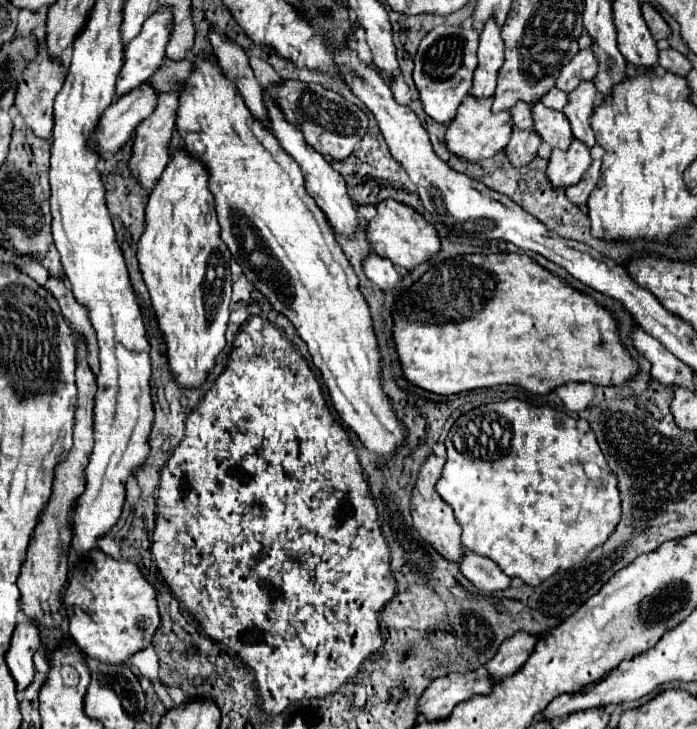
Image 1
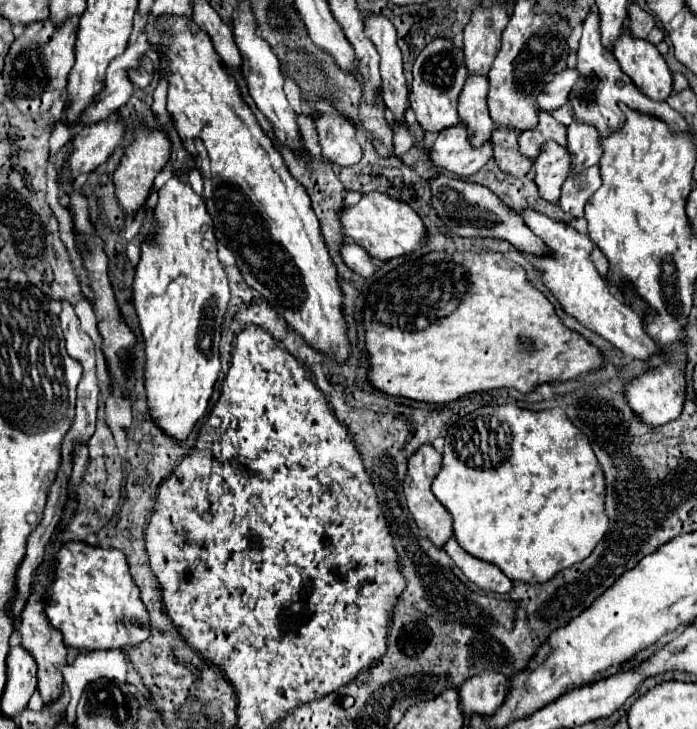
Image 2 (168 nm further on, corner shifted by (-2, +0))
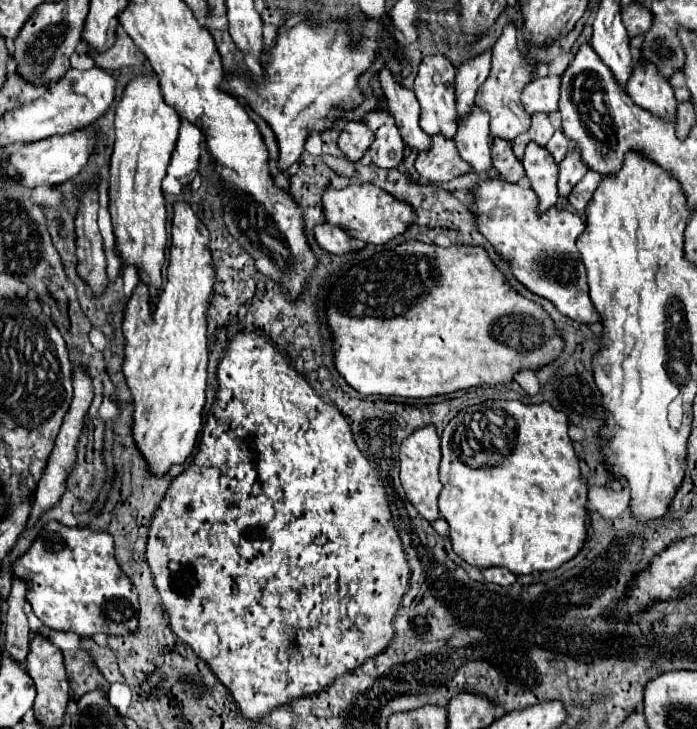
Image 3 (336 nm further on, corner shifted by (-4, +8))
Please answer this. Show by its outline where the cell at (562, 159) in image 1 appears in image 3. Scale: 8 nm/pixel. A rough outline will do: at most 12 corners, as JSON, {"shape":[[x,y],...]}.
{"shape":[[536,143],[522,165],[544,213],[558,201],[558,165]]}

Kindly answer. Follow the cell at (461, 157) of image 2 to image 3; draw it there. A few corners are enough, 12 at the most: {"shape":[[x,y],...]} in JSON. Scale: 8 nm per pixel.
{"shape":[[432,137],[414,167],[430,183],[446,183],[472,169],[454,141]]}

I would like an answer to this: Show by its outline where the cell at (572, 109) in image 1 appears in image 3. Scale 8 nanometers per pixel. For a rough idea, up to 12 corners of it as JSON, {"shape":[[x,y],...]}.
{"shape":[[570,149],[558,171],[558,195],[568,197],[588,169]]}

